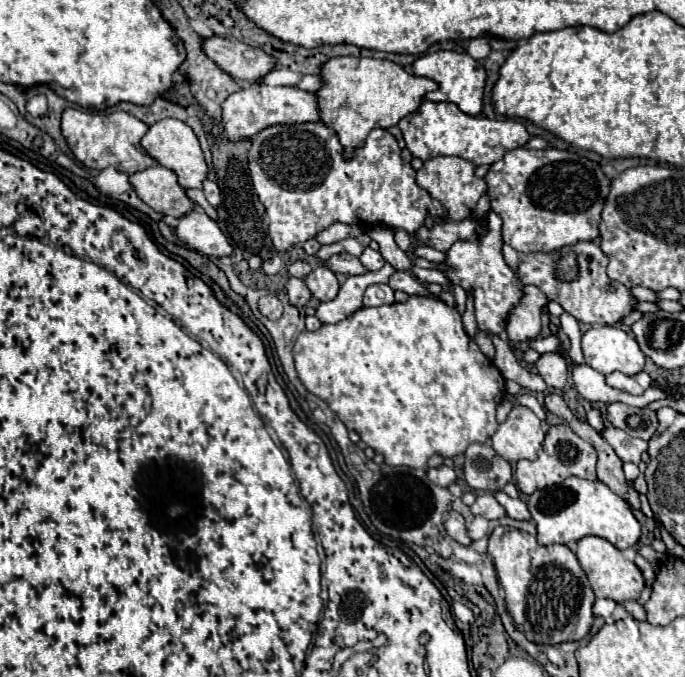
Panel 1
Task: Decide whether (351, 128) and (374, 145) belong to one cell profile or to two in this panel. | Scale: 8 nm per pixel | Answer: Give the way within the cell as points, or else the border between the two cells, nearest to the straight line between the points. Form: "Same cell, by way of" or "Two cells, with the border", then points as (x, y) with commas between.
Two cells, with the border (325, 123), (338, 133), (340, 143), (344, 146), (347, 158), (352, 157), (355, 153), (355, 148), (364, 144), (366, 137), (372, 129), (388, 129)

